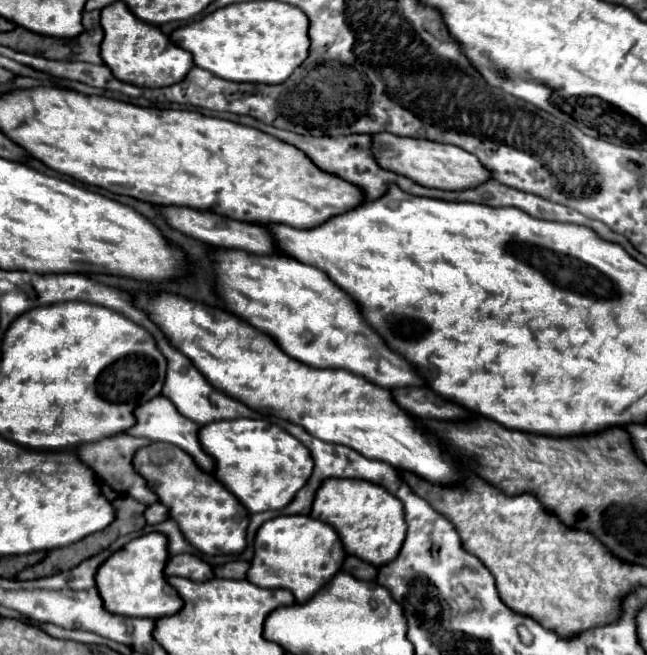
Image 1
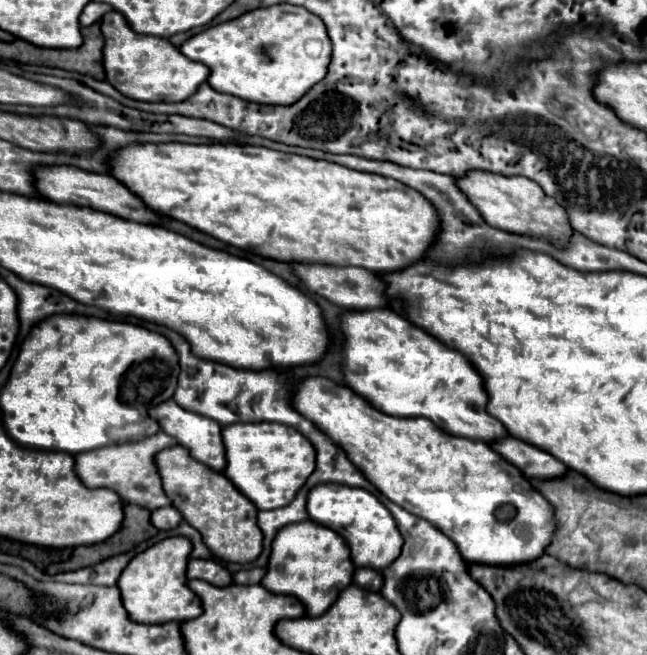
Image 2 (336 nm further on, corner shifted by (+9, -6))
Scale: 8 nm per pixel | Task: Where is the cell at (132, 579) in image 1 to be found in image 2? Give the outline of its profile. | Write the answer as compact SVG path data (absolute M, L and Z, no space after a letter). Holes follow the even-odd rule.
M170 536L148 550L136 554L118 580L122 602L130 618L142 624L162 624L170 620L186 622L202 614L200 598L188 588L186 562L192 552L192 542L184 536Z

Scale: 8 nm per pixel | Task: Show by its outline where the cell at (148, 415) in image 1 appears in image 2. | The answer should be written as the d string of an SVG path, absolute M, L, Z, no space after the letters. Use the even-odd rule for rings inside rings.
M166 400L166 402L158 404L156 408L150 410L150 416L160 422L160 428L166 434L172 434L178 440L178 444L186 446L196 460L210 466L212 470L218 470L218 472L224 470L226 454L222 450L222 426L218 422L214 422L214 420L202 416L202 414L190 412L190 410L182 408L182 406L178 406L174 400Z

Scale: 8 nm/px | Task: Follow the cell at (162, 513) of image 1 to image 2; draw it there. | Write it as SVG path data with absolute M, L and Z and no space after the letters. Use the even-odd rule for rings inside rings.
M164 506L152 512L152 524L158 530L174 530L182 522L182 514L174 506Z

